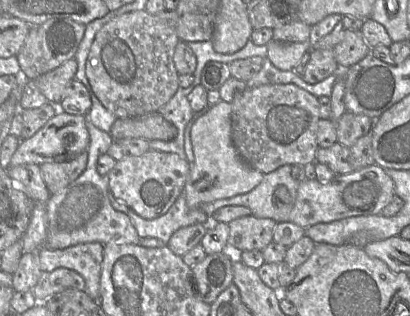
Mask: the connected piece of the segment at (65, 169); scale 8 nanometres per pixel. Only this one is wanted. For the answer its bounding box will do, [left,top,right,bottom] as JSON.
[40,152,87,194]

